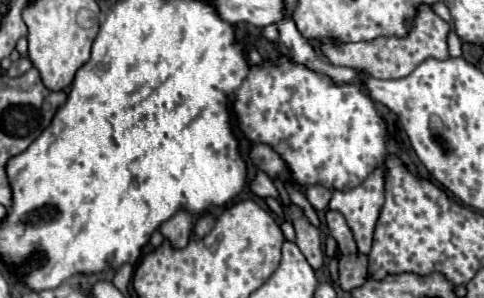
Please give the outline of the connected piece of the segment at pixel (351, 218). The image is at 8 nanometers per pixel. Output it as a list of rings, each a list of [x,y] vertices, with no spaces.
[[[378,167],[366,177],[366,181],[350,191],[334,191],[328,209],[340,211],[354,235],[360,253],[368,255],[372,245],[372,233],[380,209],[384,205],[384,169]]]

